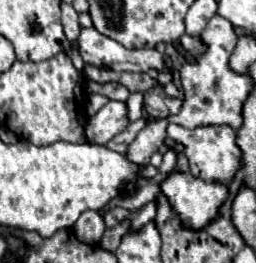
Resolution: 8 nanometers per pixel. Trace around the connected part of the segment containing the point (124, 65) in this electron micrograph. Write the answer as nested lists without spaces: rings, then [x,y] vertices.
[[[94,27],[82,28],[79,36],[79,48],[85,64],[97,66],[97,68],[111,68],[111,70],[131,70],[131,72],[149,72],[155,68],[157,72],[165,70],[165,56],[159,54],[155,48],[143,48],[143,50],[127,50],[119,46],[119,42],[99,34]]]

